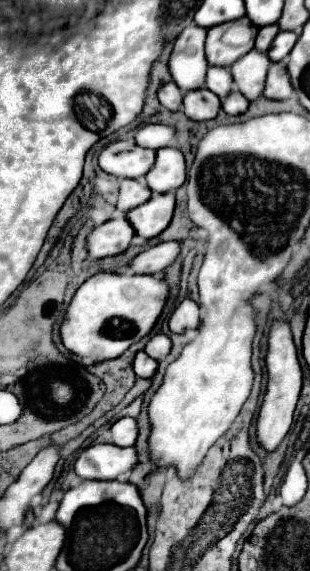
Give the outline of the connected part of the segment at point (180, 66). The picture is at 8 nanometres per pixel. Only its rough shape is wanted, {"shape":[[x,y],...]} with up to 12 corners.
{"shape":[[187,27],[175,41],[169,71],[181,87],[205,87],[205,35]]}

